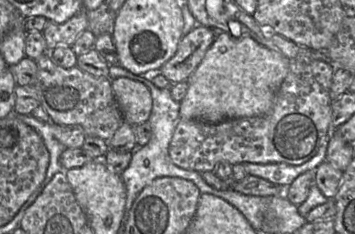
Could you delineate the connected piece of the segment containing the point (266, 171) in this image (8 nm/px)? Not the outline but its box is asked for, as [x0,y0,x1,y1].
[244,132,328,187]

